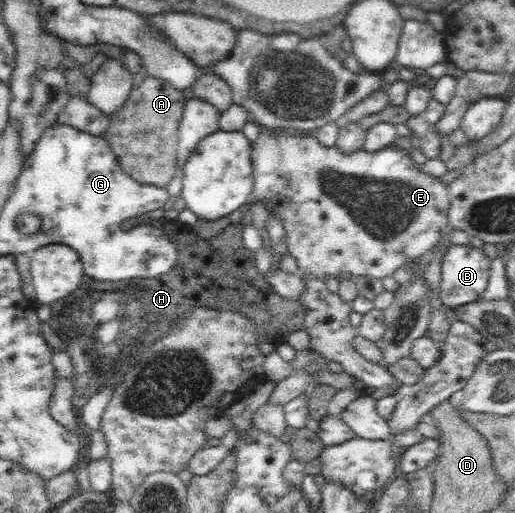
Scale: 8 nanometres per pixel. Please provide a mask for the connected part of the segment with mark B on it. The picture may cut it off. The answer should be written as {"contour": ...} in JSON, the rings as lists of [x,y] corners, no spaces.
{"contour":[[[471,244],[450,245],[442,257],[442,304],[451,309],[476,302],[489,283],[491,260]]]}

